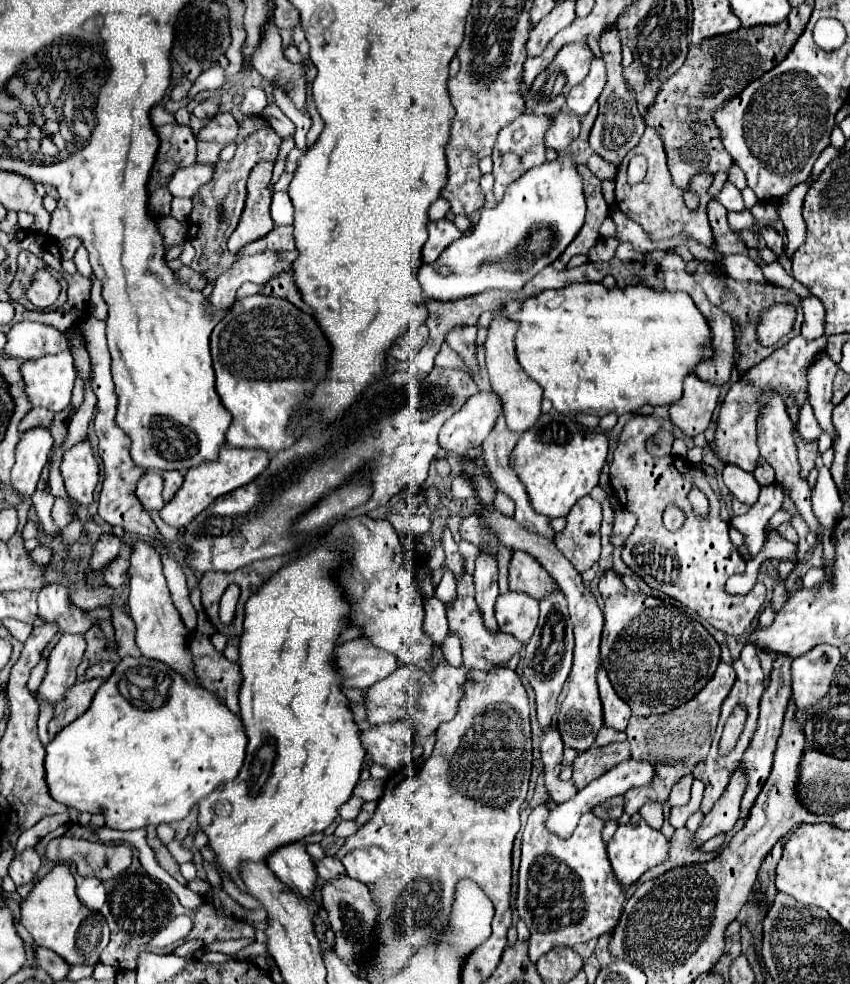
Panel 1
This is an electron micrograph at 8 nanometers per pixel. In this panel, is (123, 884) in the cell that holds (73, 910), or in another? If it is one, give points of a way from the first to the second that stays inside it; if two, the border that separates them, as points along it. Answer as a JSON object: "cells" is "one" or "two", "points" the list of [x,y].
{"cells":"two","points":[[78,897],[88,909],[101,913],[108,922],[109,943],[101,954],[100,962]]}

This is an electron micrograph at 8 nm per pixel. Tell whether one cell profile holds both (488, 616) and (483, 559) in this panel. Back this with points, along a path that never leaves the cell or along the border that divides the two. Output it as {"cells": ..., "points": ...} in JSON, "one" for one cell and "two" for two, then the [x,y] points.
{"cells":"one","points":[[484,588]]}

